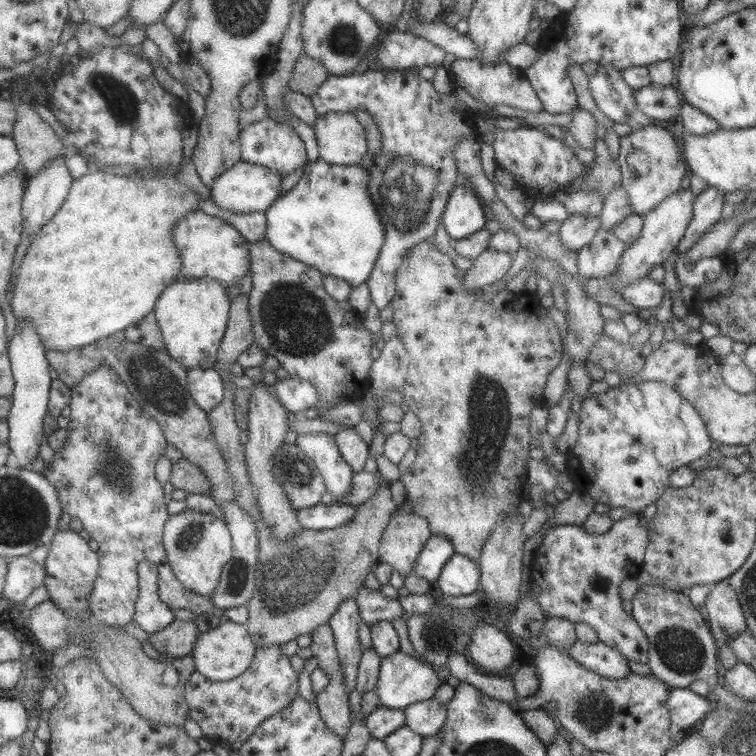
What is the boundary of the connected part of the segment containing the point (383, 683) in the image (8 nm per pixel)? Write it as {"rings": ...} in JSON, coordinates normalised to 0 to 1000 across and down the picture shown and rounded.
{"rings":[[[525,861],[520,868],[505,870],[497,911],[505,933],[515,934],[517,938],[534,939],[548,929],[569,926],[587,901],[579,894],[579,886],[569,877]]]}

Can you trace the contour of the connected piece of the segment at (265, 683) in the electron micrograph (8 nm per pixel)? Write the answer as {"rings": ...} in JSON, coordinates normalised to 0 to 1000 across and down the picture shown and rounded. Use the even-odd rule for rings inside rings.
{"rings":[[[347,854],[337,861],[336,873],[325,889],[299,902],[280,902],[262,888],[247,899],[245,905],[245,922],[249,930],[250,950],[258,952],[269,966],[269,974],[280,984],[303,991],[304,995],[320,987],[325,978],[336,971],[336,966],[351,950],[365,944],[384,927],[393,922],[396,892],[389,888],[384,872],[370,864],[370,854]]]}

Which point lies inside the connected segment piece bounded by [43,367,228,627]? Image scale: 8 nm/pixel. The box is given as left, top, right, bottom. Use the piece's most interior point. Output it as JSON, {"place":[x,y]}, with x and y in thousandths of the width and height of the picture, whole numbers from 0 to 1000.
{"place":[138,627]}

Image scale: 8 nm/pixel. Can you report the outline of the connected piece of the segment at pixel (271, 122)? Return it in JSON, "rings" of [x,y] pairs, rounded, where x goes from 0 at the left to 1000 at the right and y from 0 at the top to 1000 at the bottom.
{"rings":[[[352,155],[319,171],[316,181],[319,212],[349,220],[362,230],[380,233],[407,217],[409,209],[406,208],[402,187],[385,164]]]}

